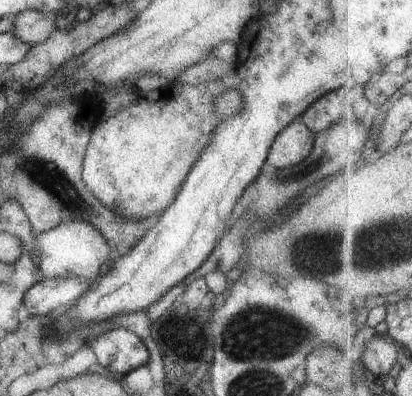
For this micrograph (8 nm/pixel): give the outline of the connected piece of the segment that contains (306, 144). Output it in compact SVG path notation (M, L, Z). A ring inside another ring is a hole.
M302 119L294 120L276 135L267 156L267 163L278 169L300 164L312 152L314 143L313 130Z

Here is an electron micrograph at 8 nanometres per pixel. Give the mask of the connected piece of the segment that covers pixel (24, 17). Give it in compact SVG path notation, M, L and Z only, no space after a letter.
M30 9L16 15L12 32L29 45L35 45L47 41L56 29L55 20L46 18L42 11Z

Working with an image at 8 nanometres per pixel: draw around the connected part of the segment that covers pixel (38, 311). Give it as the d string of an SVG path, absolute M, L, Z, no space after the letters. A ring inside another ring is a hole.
M78 277L44 279L26 291L23 305L31 315L46 316L58 306L72 304L90 287L89 281Z

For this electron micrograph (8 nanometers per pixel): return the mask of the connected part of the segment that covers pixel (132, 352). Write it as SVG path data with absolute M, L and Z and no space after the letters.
M124 329L102 333L94 341L88 341L98 361L104 368L120 374L148 364L148 348L144 342Z

